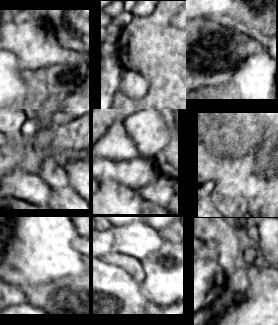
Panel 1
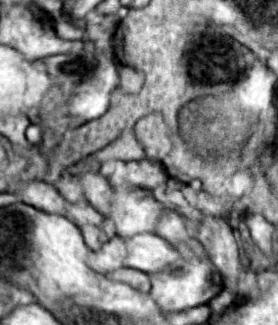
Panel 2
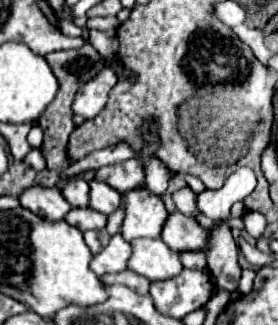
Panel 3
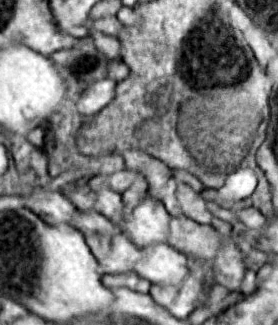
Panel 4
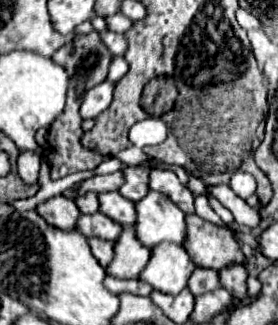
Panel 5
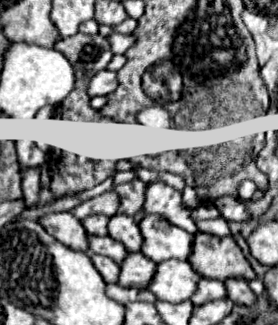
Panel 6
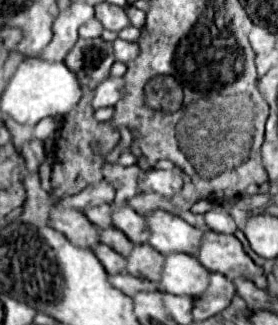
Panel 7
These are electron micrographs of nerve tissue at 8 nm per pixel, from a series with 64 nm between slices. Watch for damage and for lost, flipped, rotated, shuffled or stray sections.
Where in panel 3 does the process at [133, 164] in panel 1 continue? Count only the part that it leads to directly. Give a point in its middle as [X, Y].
[128, 177]

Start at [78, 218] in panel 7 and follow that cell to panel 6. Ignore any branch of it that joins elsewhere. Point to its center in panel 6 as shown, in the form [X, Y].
[66, 229]

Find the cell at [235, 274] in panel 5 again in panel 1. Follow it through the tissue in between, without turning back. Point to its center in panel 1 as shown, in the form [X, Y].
[208, 225]

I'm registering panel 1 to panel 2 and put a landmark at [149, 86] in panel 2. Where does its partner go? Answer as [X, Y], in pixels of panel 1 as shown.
[156, 88]

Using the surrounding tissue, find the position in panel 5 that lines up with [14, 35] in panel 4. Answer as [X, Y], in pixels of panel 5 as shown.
[11, 36]

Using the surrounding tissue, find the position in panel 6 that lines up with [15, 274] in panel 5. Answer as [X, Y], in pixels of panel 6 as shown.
[16, 281]

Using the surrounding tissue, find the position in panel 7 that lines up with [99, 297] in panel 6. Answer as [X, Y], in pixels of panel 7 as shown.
[98, 286]

